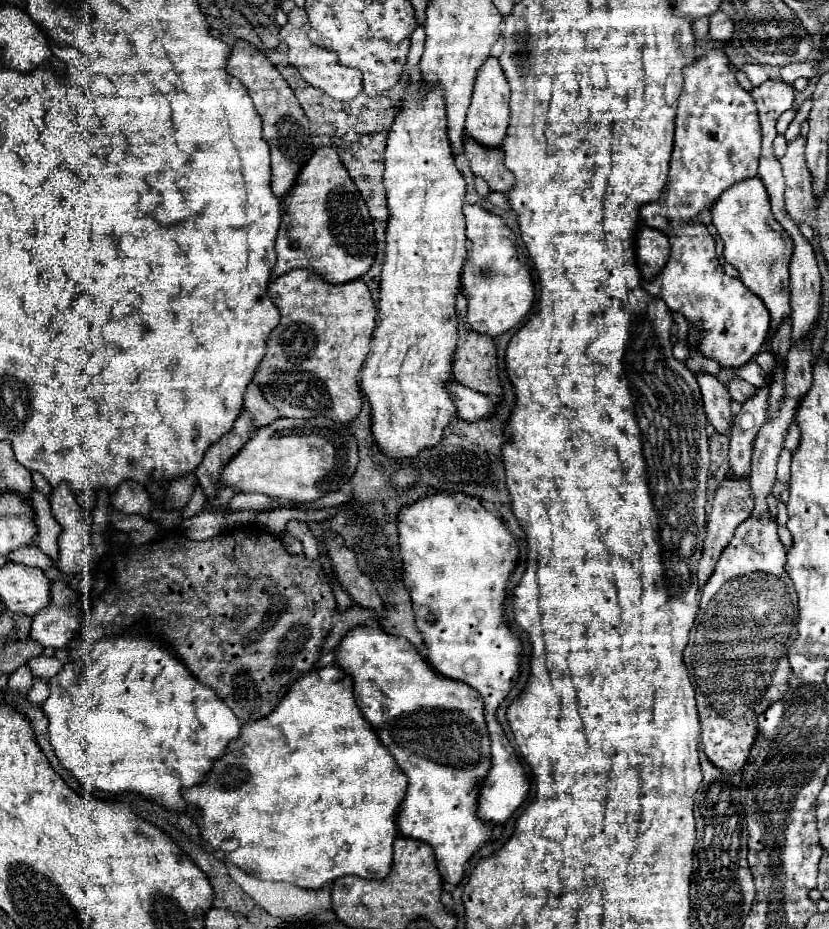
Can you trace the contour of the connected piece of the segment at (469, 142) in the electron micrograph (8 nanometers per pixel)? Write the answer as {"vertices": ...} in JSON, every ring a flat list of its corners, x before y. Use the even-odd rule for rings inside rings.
{"vertices":[[466,136,464,154,470,160,472,172,484,178,490,190,506,192,514,184,514,176,504,168,504,154,500,148,490,150,488,146,478,146,470,136]]}

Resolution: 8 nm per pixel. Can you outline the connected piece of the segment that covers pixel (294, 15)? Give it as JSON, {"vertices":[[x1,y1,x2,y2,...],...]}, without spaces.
{"vertices":[[292,8,290,10,288,22,280,28,280,38,288,44,288,62,294,68,298,68,300,76,310,86,314,86,316,90,324,92,326,96,330,96,334,100,350,100,350,98,354,98,354,96,360,94,360,90,362,90,362,72,338,64,336,54,332,54,326,48,314,46,308,40,308,16,306,16,304,8]]}

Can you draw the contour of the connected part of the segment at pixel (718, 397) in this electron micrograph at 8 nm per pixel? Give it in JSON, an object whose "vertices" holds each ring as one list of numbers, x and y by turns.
{"vertices":[[698,374,698,384,702,390,702,400,704,400,704,412,710,420,710,424,716,428,716,432,726,434,732,424,732,414,730,414,730,394,726,386,712,374]]}

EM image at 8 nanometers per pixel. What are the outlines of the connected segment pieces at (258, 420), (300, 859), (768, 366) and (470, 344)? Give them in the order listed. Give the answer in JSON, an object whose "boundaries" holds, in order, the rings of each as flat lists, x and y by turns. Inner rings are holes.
{"boundaries":[[[250,384,248,390,246,390,246,396,244,396,244,406,250,410,256,428,262,428,264,424,274,422,274,420,280,416,276,410,272,410,272,408,268,406,266,398,260,396,260,394,262,394,262,392,260,392,254,384]],[[330,664,330,666,312,670,310,674,304,674,302,678,298,678,294,682,294,686,290,686,290,690,284,694,282,702,278,702,278,706,266,718,260,718,258,722,246,722,242,726,240,736,234,742,230,742,228,752,222,758,214,760,214,764,208,770,208,774,204,776,204,780,198,782,194,788,182,790,182,796,188,804,186,812,198,824,200,836,208,844,212,844,216,848,216,846,220,846,222,840,228,840,228,838,238,840,238,848,228,852,228,860,232,864,236,864,238,868,242,868,246,874,252,874,260,880,290,882,290,884,306,888,306,890,318,890,320,886,330,884,332,880,350,876,350,874,360,876,360,878,386,878,388,876,390,866,392,866,392,842,398,836,396,812,406,794,406,786,408,786,408,778,398,768,392,754,380,744,372,726,364,720,360,708,356,706,354,694,352,694,352,680,342,670,338,670,336,664]],[[760,352,758,356,756,356,756,362,760,364,760,368,766,372,766,374,772,374,772,370,774,370,774,356,770,354,770,352]],[[460,292,456,296,456,314,460,318,460,324,458,324,458,344,456,344,456,350,454,350,454,358,452,358,452,374,454,378,464,384,464,386,470,386,472,390,478,390,482,394,488,394,488,396,502,396,502,388,500,388,500,382,498,382,498,368,496,368,496,346,494,346,494,340,490,336,482,336,482,334,476,334,470,324,466,322,466,296]]]}

